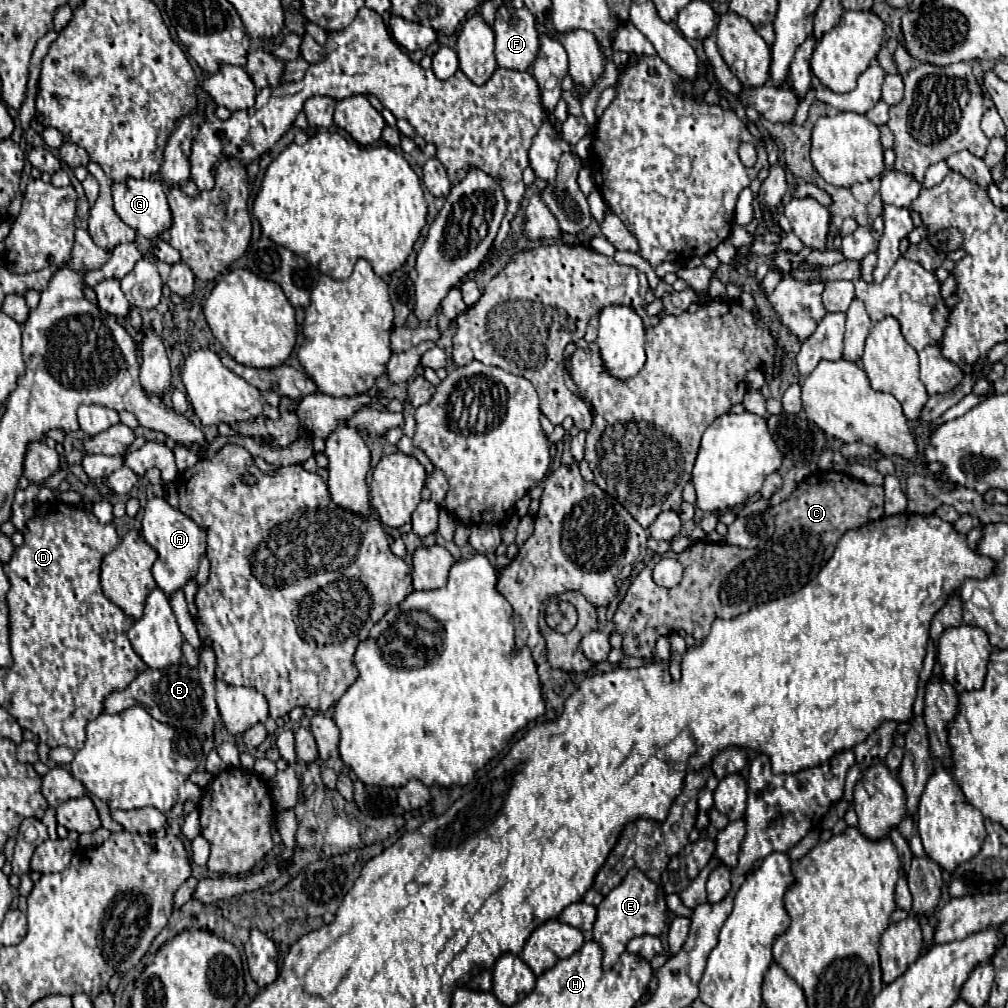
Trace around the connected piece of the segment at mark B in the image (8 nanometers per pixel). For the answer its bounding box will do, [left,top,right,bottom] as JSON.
[105,649,219,741]

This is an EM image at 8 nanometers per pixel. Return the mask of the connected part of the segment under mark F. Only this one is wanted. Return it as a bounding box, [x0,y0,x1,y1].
[495,7,541,71]

